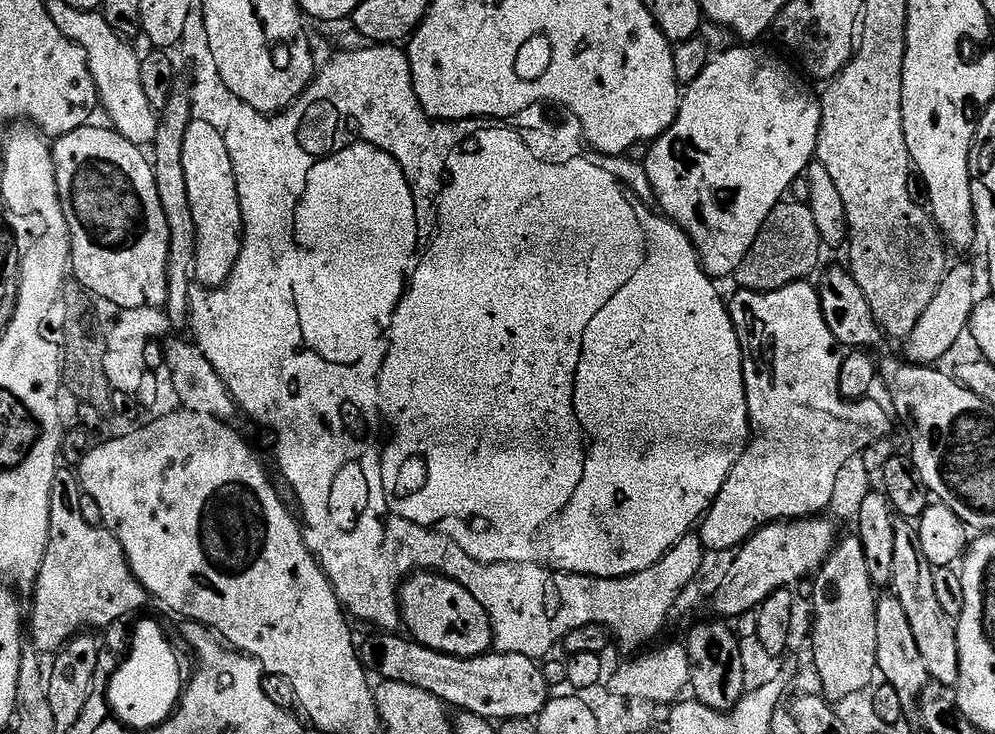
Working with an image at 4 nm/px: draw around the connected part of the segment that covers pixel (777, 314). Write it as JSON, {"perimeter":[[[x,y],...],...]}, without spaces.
{"perimeter":[[[815,283],[791,284],[773,292],[740,290],[737,293],[730,300],[730,311],[744,355],[750,439],[734,470],[730,470],[728,481],[716,501],[703,517],[704,529],[699,529],[698,535],[708,550],[739,549],[769,522],[788,522],[793,518],[812,518],[827,513],[832,506],[834,484],[842,466],[877,441],[887,441],[893,420],[889,409],[875,404],[872,398],[849,402],[841,396],[839,372],[845,357],[830,326],[826,326]]]}

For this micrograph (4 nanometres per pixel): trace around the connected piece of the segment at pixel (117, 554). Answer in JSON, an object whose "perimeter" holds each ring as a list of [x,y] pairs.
{"perimeter":[[[64,466],[57,471],[56,481],[52,487],[52,497],[50,498],[50,539],[48,540],[48,549],[46,550],[46,558],[42,562],[42,570],[36,579],[36,586],[32,600],[32,620],[30,616],[30,640],[36,645],[36,651],[41,654],[55,654],[68,643],[69,640],[76,639],[85,630],[96,630],[92,628],[107,629],[108,625],[113,624],[115,620],[122,620],[131,617],[133,614],[139,613],[144,603],[149,603],[150,597],[145,592],[143,586],[138,582],[138,578],[132,572],[132,567],[128,564],[128,556],[124,552],[122,542],[117,538],[115,531],[109,530],[103,526],[95,528],[90,526],[90,522],[86,522],[86,518],[82,518],[82,489],[77,476],[71,467]]]}

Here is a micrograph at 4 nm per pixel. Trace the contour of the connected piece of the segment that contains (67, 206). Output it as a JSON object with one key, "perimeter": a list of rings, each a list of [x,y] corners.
{"perimeter":[[[85,126],[59,137],[52,144],[52,165],[68,229],[72,235],[71,275],[75,283],[97,301],[105,300],[116,310],[163,309],[167,302],[167,252],[170,230],[155,185],[153,161],[139,144],[132,144],[111,127]]]}

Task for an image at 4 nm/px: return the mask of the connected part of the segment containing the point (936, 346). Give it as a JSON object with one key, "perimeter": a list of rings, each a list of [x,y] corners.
{"perimeter":[[[968,264],[949,267],[944,273],[942,286],[938,286],[938,294],[926,306],[922,318],[918,318],[918,326],[909,334],[906,347],[908,347],[907,363],[912,366],[936,366],[940,359],[959,342],[969,331],[972,323],[972,312],[976,309],[978,295],[976,296],[976,272]]]}

